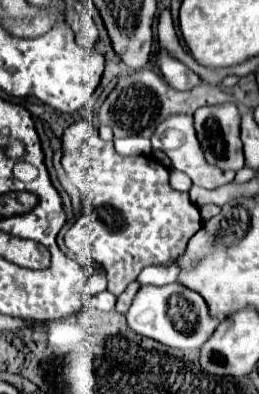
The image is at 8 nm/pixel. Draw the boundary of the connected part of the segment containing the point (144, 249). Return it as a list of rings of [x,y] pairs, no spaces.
[[[80,119],[64,129],[62,135],[62,167],[70,181],[82,193],[84,213],[66,231],[66,247],[78,257],[94,259],[106,273],[108,291],[120,295],[126,285],[138,277],[138,273],[148,265],[170,265],[180,251],[186,249],[190,237],[202,227],[202,217],[196,205],[188,199],[188,193],[180,193],[168,183],[168,169],[160,165],[154,157],[122,157],[114,151],[110,141],[102,141],[98,127],[90,121]]]

